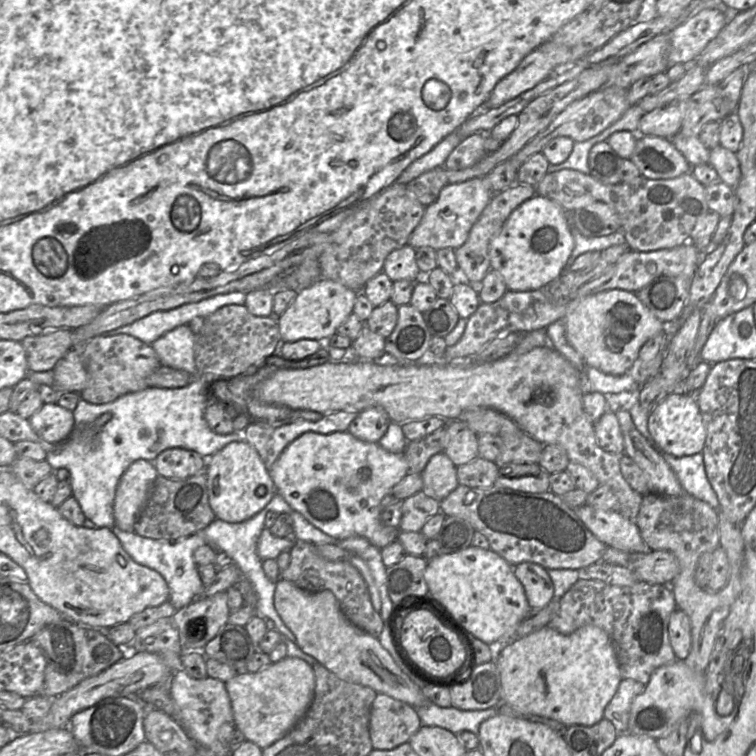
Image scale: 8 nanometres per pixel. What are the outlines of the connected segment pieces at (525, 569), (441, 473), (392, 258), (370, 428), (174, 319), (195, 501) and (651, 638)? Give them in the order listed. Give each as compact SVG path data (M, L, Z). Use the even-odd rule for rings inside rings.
M533 562L513 566L514 573L524 587L531 609L541 609L554 599L554 585L547 570Z
M443 452L436 453L421 472L422 491L441 501L459 484L455 464Z
M410 245L393 250L385 259L383 272L392 280L408 280L417 282L421 274L415 258L415 249Z
M375 406L359 412L347 431L362 441L378 443L390 423L391 419L386 411Z
M231 292L218 294L174 309L157 311L131 324L111 330L103 334L103 336L127 334L151 345L165 333L178 326L188 324L195 317L206 318L219 308L230 304L244 305L247 293Z
M206 465L205 470L184 480L158 476L133 532L145 538L176 540L202 531L216 518L208 499Z
M580 578L560 599L559 610L548 626L564 635L585 625L603 629L614 647L621 677L646 685L656 668L677 659L668 633L669 618L676 609L670 585L637 581L631 586L616 586L601 580Z

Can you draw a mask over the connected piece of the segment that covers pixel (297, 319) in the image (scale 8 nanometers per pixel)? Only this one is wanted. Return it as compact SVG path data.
M323 278L298 291L289 307L277 318L282 343L301 339L313 339L325 343L353 313L357 295L357 292L344 285Z

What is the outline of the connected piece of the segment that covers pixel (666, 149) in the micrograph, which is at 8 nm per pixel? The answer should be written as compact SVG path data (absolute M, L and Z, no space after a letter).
M639 136L630 159L647 179L673 179L692 168L671 139L664 137Z

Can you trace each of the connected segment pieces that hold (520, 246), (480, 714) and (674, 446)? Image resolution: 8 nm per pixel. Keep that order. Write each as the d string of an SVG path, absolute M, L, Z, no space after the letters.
M535 195L510 214L500 232L492 239L489 247L490 268L500 275L508 290L539 290L568 269L568 259L573 249L574 238L566 220L566 211L557 202Z
M432 702L417 707L416 712L422 726L438 726L454 734L469 731L478 734L480 724L498 713L496 707L483 710L461 710L451 707L440 707Z
M671 393L648 416L648 430L655 443L675 457L694 455L703 451L706 441L705 423L694 394Z

